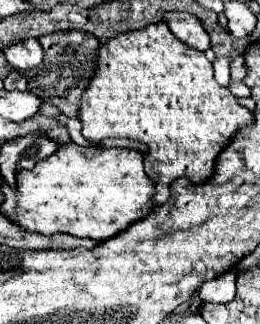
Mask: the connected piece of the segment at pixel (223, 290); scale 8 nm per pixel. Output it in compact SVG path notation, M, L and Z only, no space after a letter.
M238 264L232 266L230 272L218 276L216 280L204 282L198 290L202 302L230 302L236 290L236 274L238 274Z

